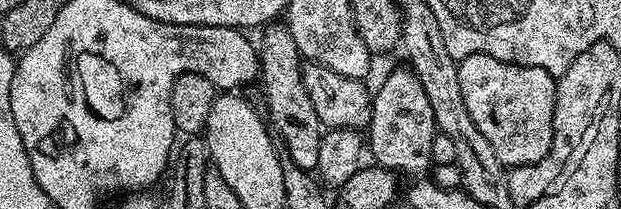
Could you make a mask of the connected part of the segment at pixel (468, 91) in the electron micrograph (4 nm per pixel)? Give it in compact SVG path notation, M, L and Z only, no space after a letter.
M471 54L467 58L460 60L457 73L459 74L459 87L463 90L463 102L467 102L467 114L471 114L471 122L475 122L475 126L479 126L479 131L482 132L483 138L487 138L487 142L491 142L491 150L495 150L501 165L512 170L522 168L528 164L537 164L551 151L553 148L553 111L555 110L555 98L557 97L557 80L550 72L535 66L508 64L499 58L491 58L491 54Z

